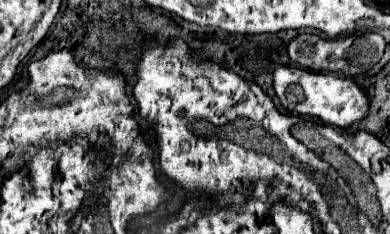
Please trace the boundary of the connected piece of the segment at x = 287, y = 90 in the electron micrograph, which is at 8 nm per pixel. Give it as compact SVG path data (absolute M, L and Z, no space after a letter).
M280 66L274 72L274 92L280 104L288 112L300 114L300 116L312 116L340 128L360 122L368 112L368 98L362 92L362 88L354 84L350 78L338 73L314 72L306 68Z

